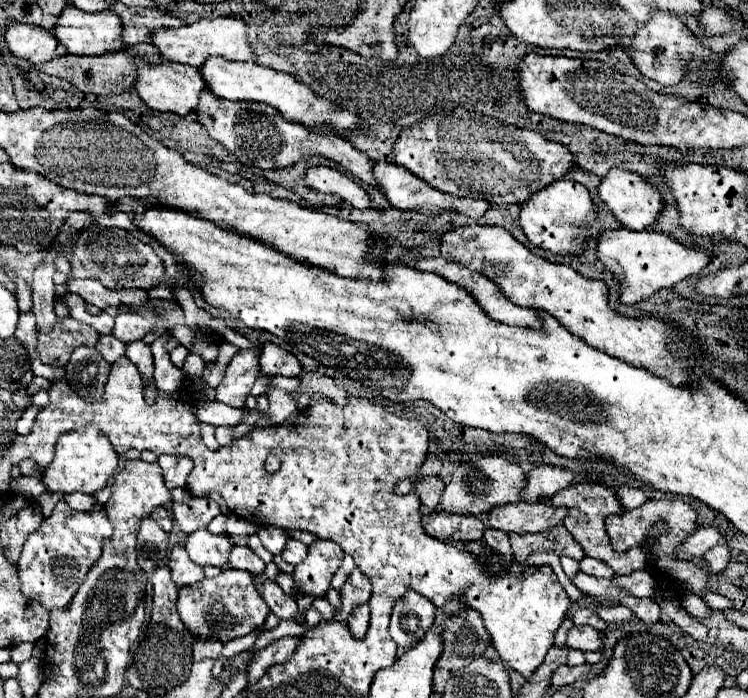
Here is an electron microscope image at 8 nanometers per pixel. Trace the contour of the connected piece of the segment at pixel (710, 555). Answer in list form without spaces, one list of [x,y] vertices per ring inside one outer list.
[[[724,537],[720,539],[720,543],[718,543],[714,549],[710,549],[710,551],[704,553],[704,563],[706,563],[708,571],[712,571],[712,573],[724,571],[726,565],[730,563],[730,559],[732,559],[730,547],[728,547],[728,543],[726,543]]]

